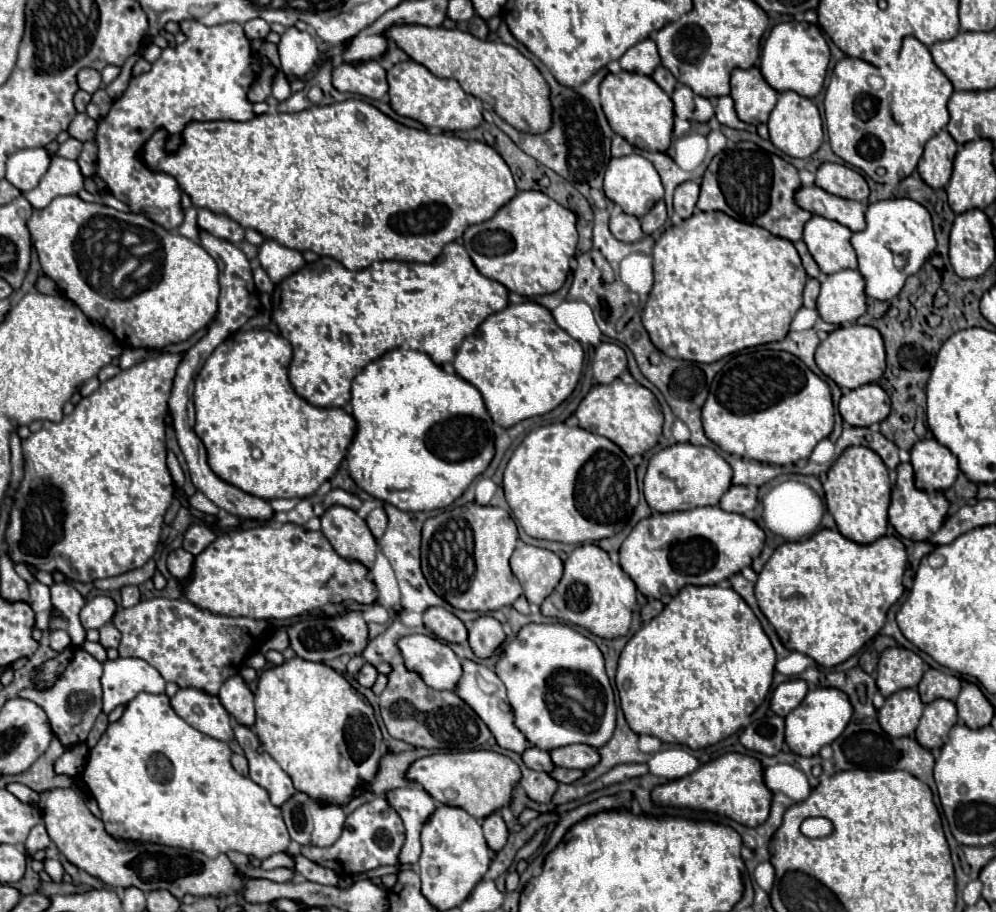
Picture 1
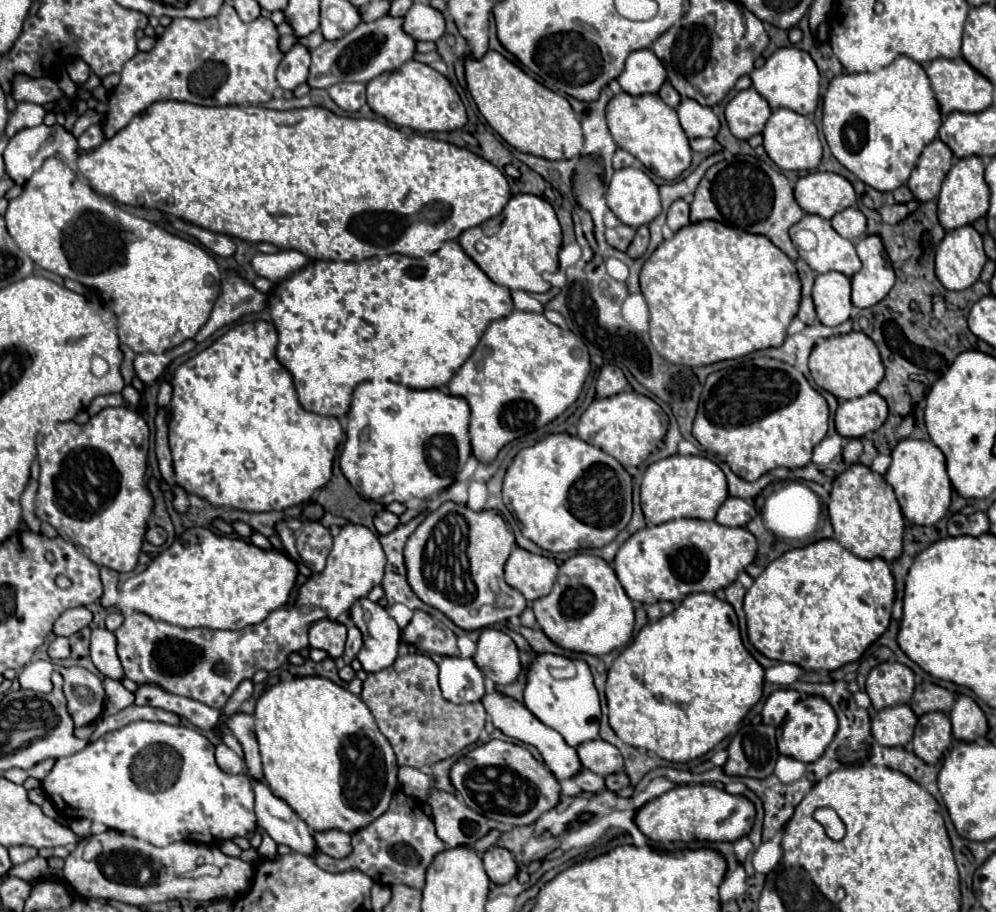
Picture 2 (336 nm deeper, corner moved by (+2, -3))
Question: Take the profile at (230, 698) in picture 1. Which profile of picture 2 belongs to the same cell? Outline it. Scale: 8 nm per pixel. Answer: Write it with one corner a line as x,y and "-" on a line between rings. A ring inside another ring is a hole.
237,712
227,720
227,728
235,734
235,738
243,746
247,776
253,780
263,780
261,758
259,758
259,748
255,740
255,728
253,728
253,716
245,712

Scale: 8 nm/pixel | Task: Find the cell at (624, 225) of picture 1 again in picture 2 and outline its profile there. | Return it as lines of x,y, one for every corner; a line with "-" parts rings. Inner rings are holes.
612,212
605,216
605,237
613,248
625,252
635,236
635,230
631,226
625,226

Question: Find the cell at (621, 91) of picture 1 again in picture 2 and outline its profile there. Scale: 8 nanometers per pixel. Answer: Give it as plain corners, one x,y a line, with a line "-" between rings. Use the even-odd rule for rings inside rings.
621,92
607,106
607,122
615,144
641,160
641,164
659,178
675,180
691,166
691,146
679,124
677,110
667,106
657,94
629,96

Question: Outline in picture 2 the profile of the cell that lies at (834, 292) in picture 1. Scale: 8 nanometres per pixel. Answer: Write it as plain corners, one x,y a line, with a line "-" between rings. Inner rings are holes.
825,272
815,278
813,304
825,326
839,326
851,318
851,280
841,272

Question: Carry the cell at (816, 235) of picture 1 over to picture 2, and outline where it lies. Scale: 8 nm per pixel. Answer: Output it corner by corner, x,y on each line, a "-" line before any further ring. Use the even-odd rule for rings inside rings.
805,214
803,220
799,220
793,228
791,234
795,234
797,230
807,228
811,232
815,232
817,236
817,248
811,252
799,252
799,256
809,264
809,268
817,274
823,272
831,272
837,270
841,274
845,274
847,278
851,278
855,272
859,272
861,268
861,260
855,254
855,246
839,236
831,222
821,218
821,216
813,216
813,214

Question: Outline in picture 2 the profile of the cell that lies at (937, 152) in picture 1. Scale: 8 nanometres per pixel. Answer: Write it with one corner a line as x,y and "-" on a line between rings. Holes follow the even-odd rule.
935,138
931,144
925,146
919,164
913,168
907,182
917,202
929,202
939,196
941,182
951,168
951,160
953,152
939,138

